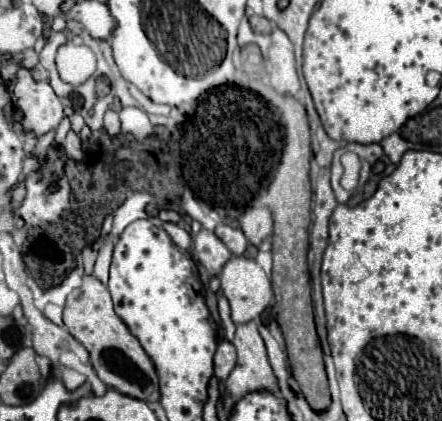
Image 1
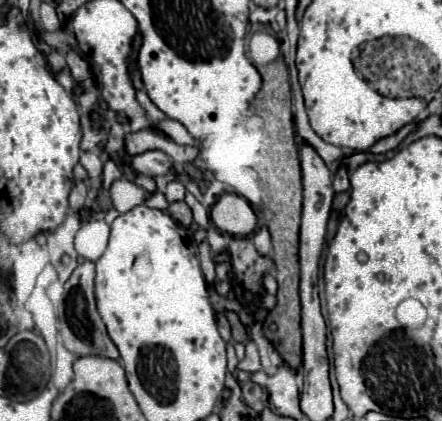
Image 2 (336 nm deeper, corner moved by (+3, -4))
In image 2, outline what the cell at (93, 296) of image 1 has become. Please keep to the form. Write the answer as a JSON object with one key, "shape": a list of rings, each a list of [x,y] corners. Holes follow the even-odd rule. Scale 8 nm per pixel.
{"shape":[[[82,262],[72,272],[68,282],[64,284],[64,300],[58,308],[58,320],[60,320],[60,336],[64,342],[64,348],[68,348],[76,358],[82,356],[102,356],[110,360],[120,360],[116,344],[110,340],[106,326],[98,314],[96,300],[94,300],[94,262]]]}

